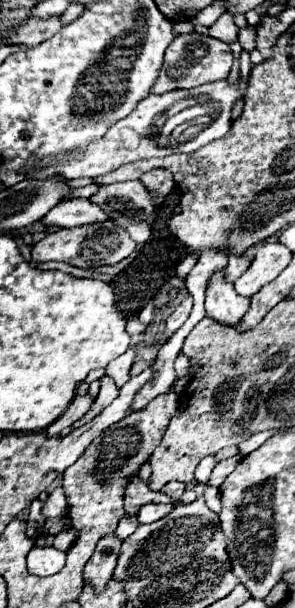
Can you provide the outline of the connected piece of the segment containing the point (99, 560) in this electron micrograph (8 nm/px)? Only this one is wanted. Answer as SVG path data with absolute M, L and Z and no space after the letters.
M108 533L108 537L104 537L96 545L94 555L86 563L84 579L90 581L96 591L104 589L108 579L112 577L112 571L116 567L118 555L120 555L120 547L122 547L122 539L118 539L114 533Z

